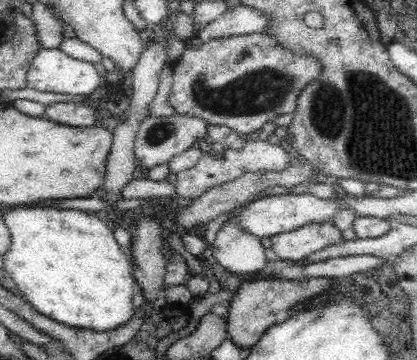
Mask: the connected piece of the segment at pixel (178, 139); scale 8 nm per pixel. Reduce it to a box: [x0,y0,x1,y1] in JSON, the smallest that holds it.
[134,114,207,172]

